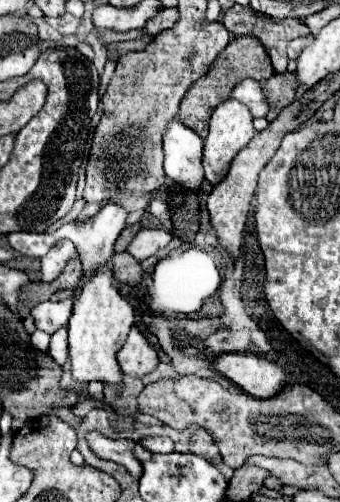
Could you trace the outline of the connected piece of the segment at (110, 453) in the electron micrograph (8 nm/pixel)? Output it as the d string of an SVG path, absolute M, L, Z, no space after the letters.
M89 430L87 436L85 436L91 452L97 456L97 458L103 458L103 460L111 460L111 462L117 462L117 464L123 464L131 476L135 476L137 480L141 478L143 474L143 468L139 464L139 460L133 456L131 448L135 442L131 440L113 440L113 438L107 438L103 436L101 432L97 430Z

